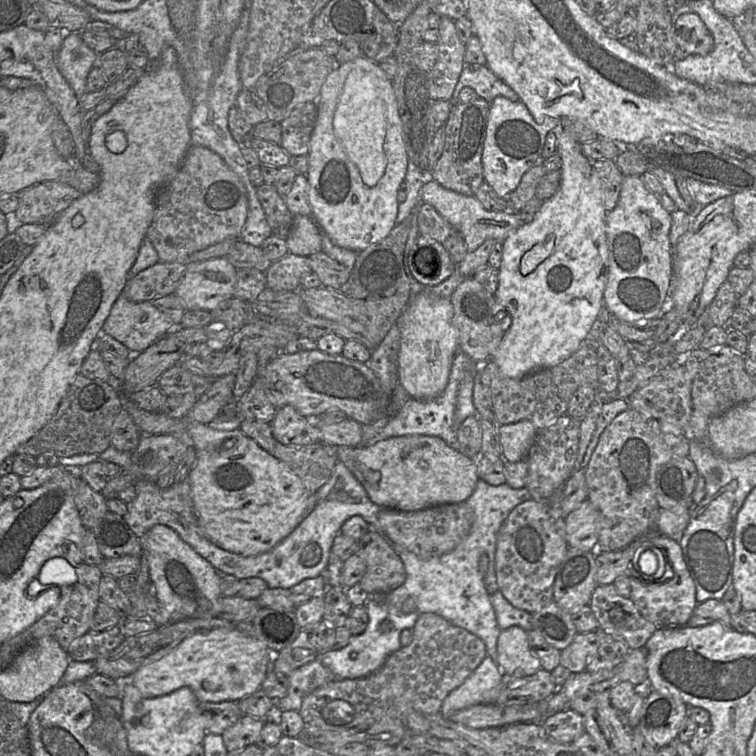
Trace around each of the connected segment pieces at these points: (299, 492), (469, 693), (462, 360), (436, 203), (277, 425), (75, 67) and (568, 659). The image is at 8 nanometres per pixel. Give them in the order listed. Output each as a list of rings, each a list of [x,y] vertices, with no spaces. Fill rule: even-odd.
[[[123,396],[123,407],[131,415],[141,435],[186,437],[196,449],[197,462],[189,475],[192,499],[204,536],[219,548],[242,556],[265,553],[284,540],[303,520],[308,491],[286,463],[262,449],[239,429],[223,431],[184,418],[171,418],[163,412],[151,413],[138,408]]]
[[[486,656],[465,681],[443,700],[439,713],[444,718],[477,704],[496,704],[501,676],[505,672]]]
[[[458,350],[454,356],[450,371],[449,381],[445,390],[436,398],[431,400],[416,400],[412,397],[408,399],[402,409],[391,417],[385,427],[378,433],[368,445],[392,437],[425,435],[435,436],[443,439],[448,445],[457,447],[457,427],[454,422],[454,412],[457,403],[458,387],[468,369],[473,370],[474,375],[482,364],[477,364],[471,360],[464,352]]]
[[[433,179],[423,184],[420,201],[432,205],[461,234],[468,252],[476,250],[486,239],[491,238],[501,242],[524,224],[520,221],[518,213],[489,211],[481,205],[475,196],[466,196],[446,189]]]
[[[290,405],[276,410],[270,426],[274,438],[284,445],[322,443],[319,430],[310,424],[309,418]]]
[[[77,31],[64,37],[55,55],[55,63],[76,96],[80,99],[87,91],[87,77],[97,63],[99,54],[88,47]]]
[[[596,631],[577,633],[569,646],[561,651],[560,665],[571,673],[584,672],[599,647]]]

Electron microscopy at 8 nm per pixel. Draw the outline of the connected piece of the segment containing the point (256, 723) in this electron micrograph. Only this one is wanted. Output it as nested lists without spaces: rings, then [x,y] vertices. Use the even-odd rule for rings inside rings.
[[[242,715],[233,726],[227,728],[221,735],[225,748],[230,753],[255,744],[260,737],[263,726],[263,719]]]

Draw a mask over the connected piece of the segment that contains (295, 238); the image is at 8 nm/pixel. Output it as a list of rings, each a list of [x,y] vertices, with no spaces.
[[[295,215],[285,241],[295,255],[310,257],[322,251],[321,229],[313,216]]]

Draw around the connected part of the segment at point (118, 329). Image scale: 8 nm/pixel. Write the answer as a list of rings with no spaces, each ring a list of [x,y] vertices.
[[[121,292],[101,332],[124,344],[131,353],[140,353],[177,326],[152,301],[132,302]]]

